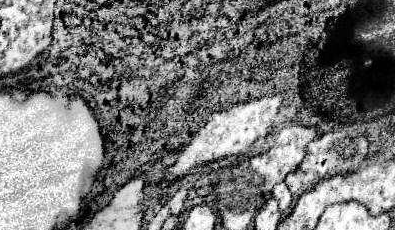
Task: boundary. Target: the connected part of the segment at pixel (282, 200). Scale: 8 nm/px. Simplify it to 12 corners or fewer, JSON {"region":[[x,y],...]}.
{"region":[[285,182],[273,188],[279,210],[285,212],[291,204],[291,192]]}

